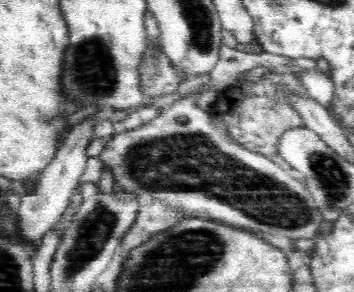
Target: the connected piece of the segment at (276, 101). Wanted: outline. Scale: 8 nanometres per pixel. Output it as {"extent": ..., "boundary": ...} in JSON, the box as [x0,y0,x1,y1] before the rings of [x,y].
{"extent":[209,73,311,182],"boundary":[[[266,73],[256,83],[240,80],[240,83],[232,87],[226,87],[226,89],[219,92],[218,100],[209,111],[216,118],[216,123],[220,123],[221,127],[225,127],[229,137],[242,148],[266,156],[284,171],[289,172],[292,177],[304,182],[304,175],[288,165],[278,155],[280,134],[284,130],[304,126],[302,116],[290,104],[290,100],[286,98],[286,95],[295,95],[295,97],[303,97],[303,99],[311,98],[304,86],[300,85],[300,79],[296,78],[296,76],[292,76],[290,73]]]}

